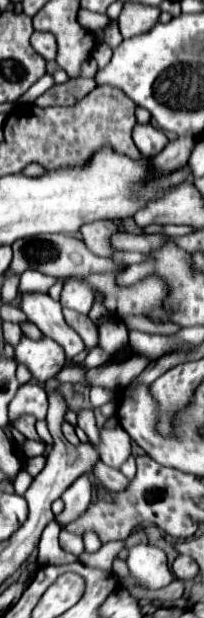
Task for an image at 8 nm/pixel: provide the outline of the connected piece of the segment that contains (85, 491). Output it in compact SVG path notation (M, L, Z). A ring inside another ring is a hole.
M84 473L82 477L78 477L78 481L74 481L66 489L66 493L62 493L64 511L54 517L58 521L58 525L68 525L68 523L76 521L80 515L84 515L90 505L92 491L94 491L94 485L90 485L90 475Z

